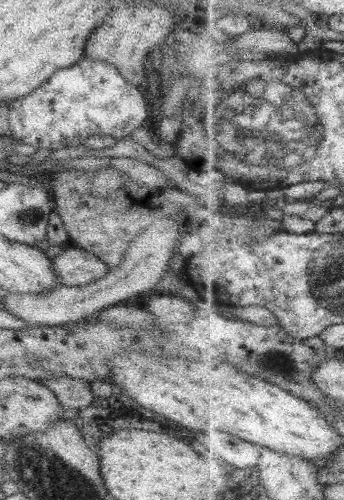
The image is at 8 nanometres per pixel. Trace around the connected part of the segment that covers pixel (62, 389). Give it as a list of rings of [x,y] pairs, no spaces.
[[[66,376],[46,380],[44,384],[56,394],[60,405],[66,409],[76,409],[79,412],[88,411],[95,400],[91,383],[86,380]]]

